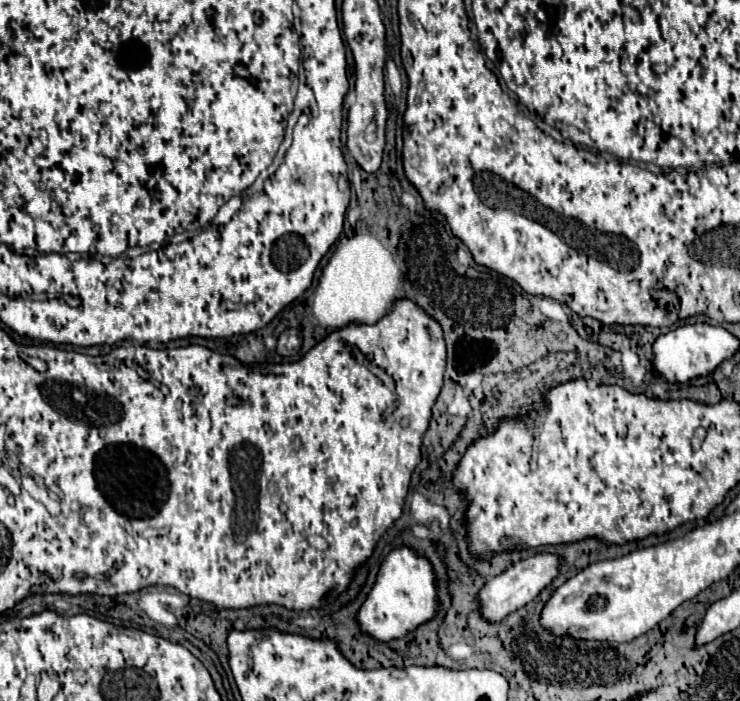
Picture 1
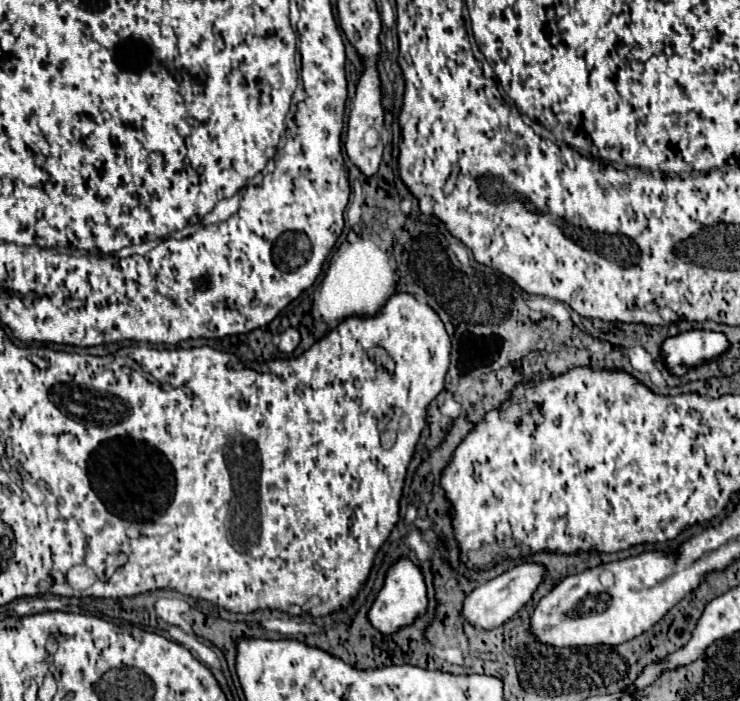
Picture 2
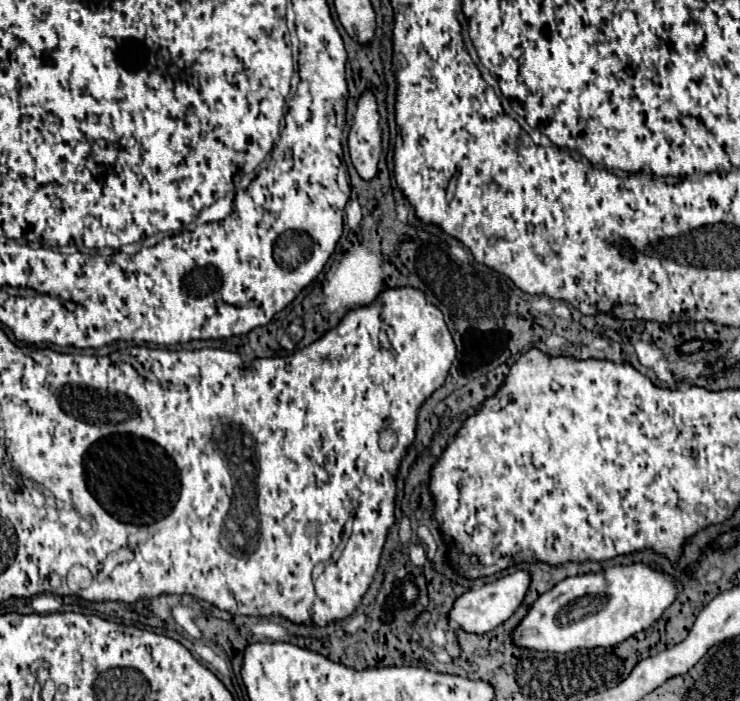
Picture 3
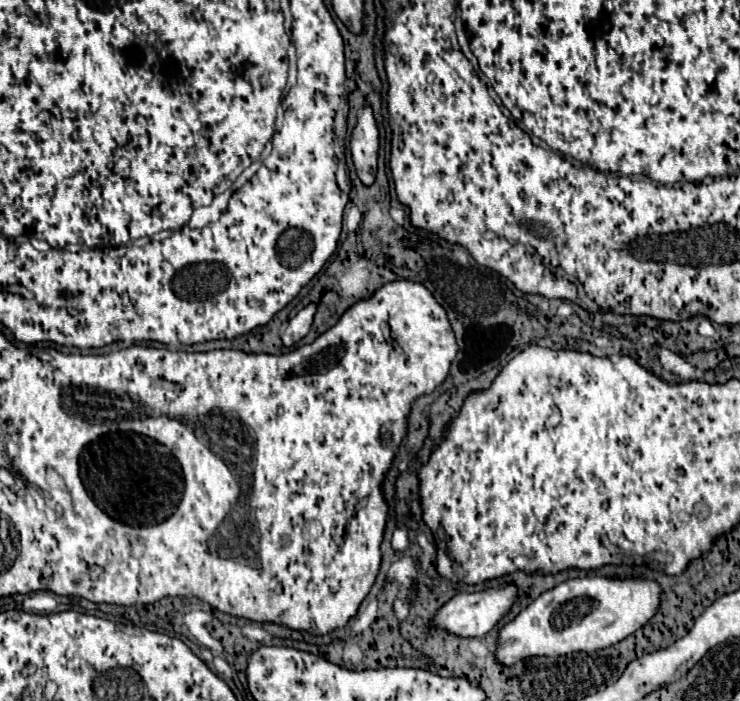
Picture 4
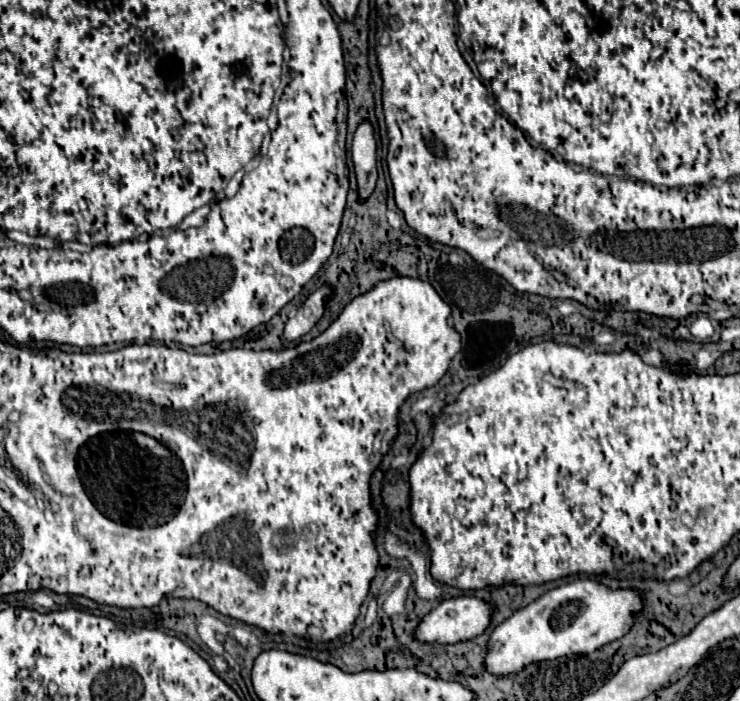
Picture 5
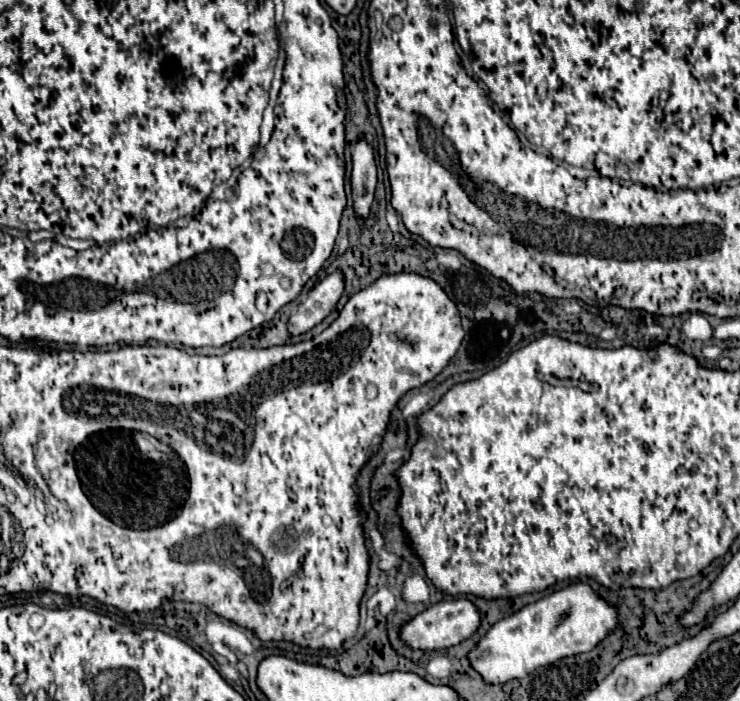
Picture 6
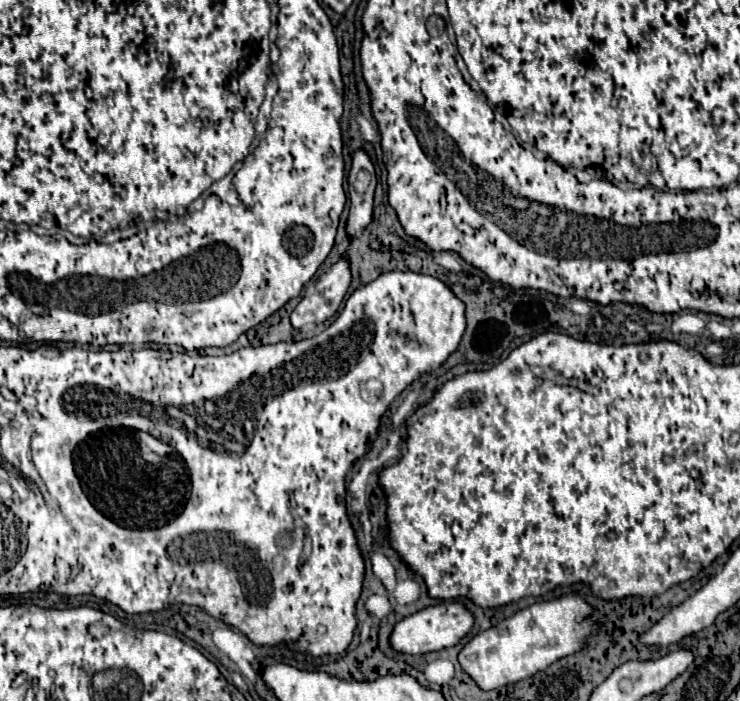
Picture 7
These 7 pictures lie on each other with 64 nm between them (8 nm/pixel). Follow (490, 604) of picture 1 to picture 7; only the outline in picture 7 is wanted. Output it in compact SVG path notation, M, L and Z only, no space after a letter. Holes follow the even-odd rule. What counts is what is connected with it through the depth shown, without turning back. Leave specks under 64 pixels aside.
M440 602L434 606L428 606L412 616L406 616L394 626L394 632L390 634L392 648L404 654L426 654L436 652L442 648L456 646L474 626L474 616L464 606L464 602Z

